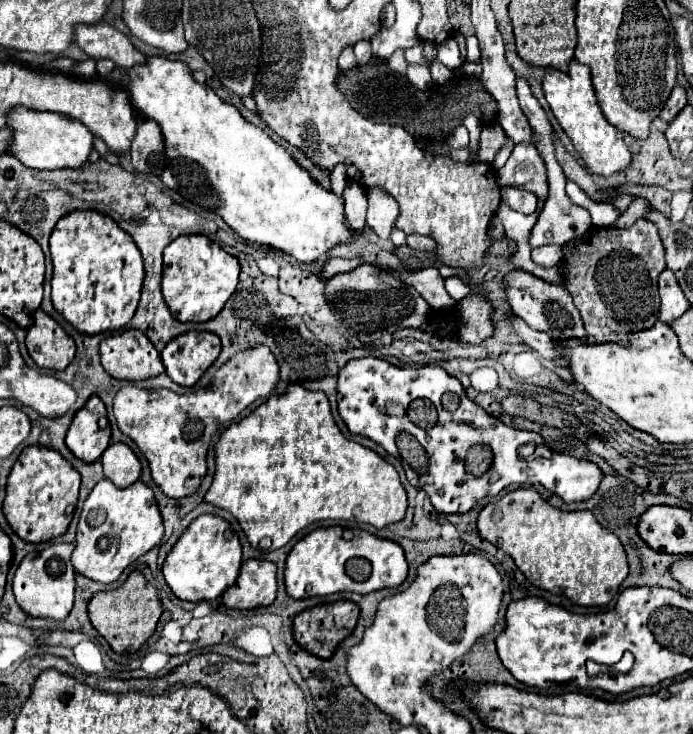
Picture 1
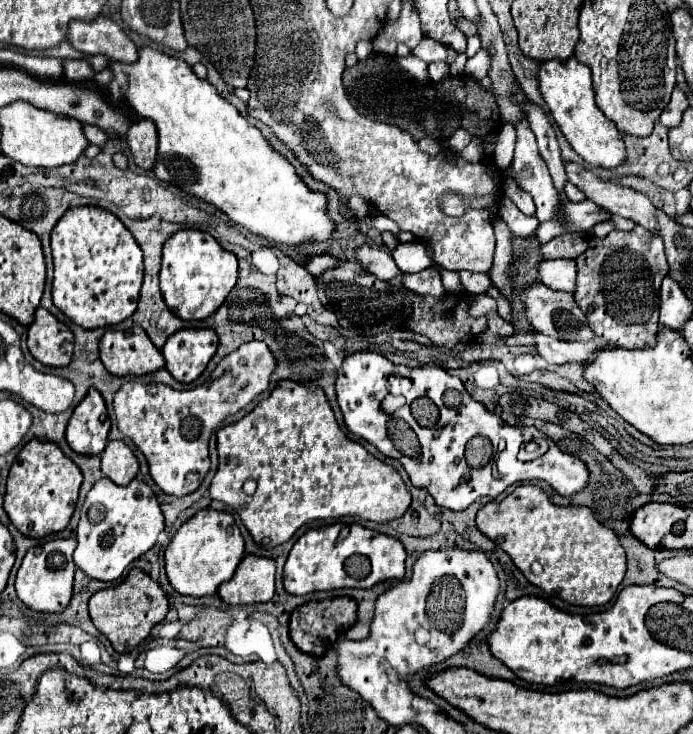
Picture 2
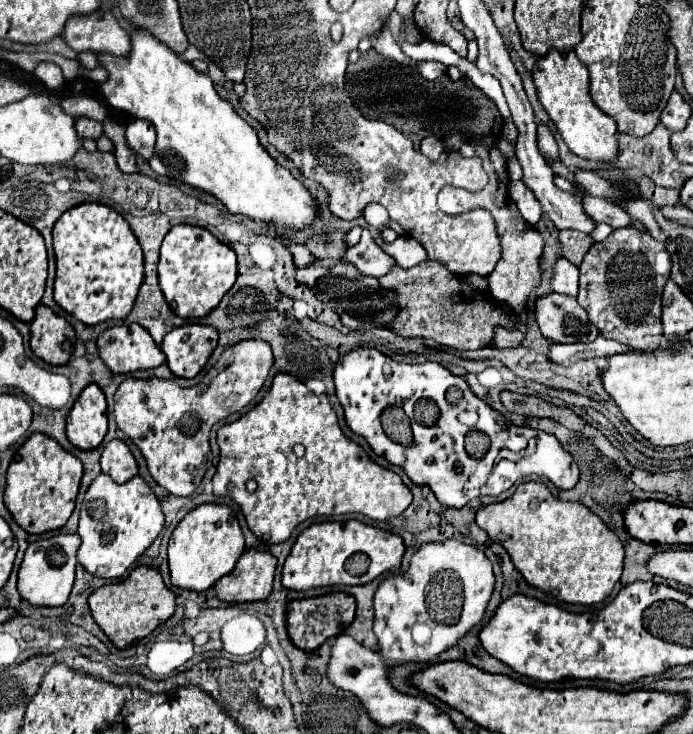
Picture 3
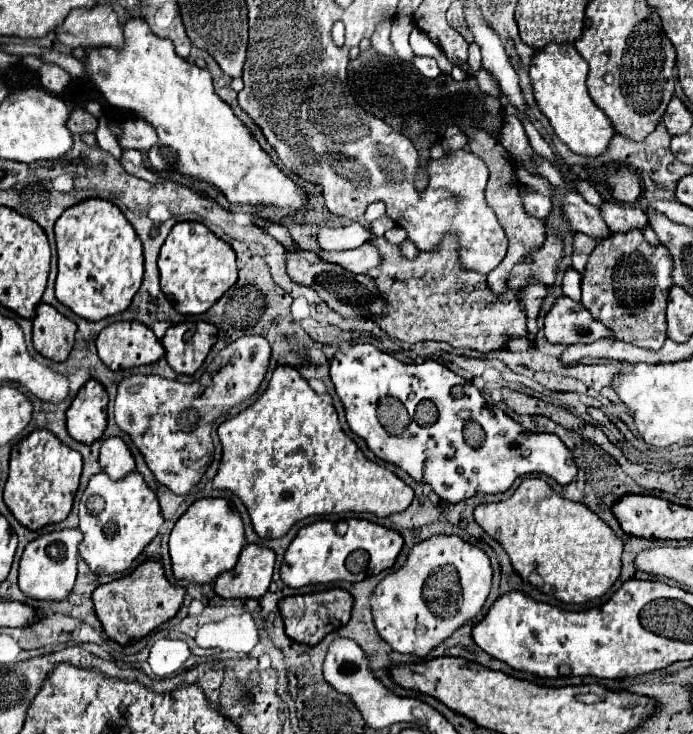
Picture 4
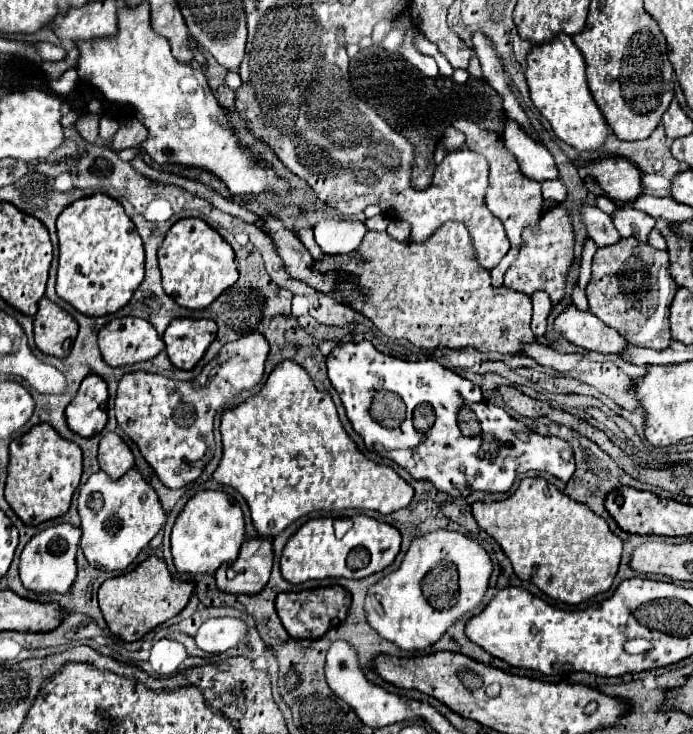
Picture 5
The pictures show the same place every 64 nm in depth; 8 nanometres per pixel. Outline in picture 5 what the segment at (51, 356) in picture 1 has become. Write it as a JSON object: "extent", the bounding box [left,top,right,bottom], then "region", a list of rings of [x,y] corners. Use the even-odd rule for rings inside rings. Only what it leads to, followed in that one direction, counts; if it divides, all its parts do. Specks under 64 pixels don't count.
{"extent":[34,298,78,358],"region":[[[48,298],[38,302],[38,312],[34,316],[34,340],[44,354],[56,358],[68,356],[76,334],[78,324],[68,312]]]}

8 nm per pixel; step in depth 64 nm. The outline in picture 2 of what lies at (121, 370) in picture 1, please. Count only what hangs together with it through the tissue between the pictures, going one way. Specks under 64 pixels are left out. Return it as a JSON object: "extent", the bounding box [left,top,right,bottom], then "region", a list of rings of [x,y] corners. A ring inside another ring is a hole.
{"extent":[100,328,164,376],"region":[[[142,328],[108,330],[100,338],[100,360],[114,376],[144,376],[164,368],[162,352]]]}

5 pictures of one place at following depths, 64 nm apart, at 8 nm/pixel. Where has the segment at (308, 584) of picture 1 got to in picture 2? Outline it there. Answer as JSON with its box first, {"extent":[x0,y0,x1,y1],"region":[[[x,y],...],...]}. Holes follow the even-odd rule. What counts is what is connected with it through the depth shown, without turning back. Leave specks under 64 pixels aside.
{"extent":[284,524,406,596],"region":[[[332,524],[312,528],[298,538],[284,564],[286,592],[304,596],[308,592],[332,588],[372,588],[382,580],[400,580],[404,576],[406,550],[398,538],[360,524],[350,524],[346,536],[340,536],[340,532],[342,524]]]}

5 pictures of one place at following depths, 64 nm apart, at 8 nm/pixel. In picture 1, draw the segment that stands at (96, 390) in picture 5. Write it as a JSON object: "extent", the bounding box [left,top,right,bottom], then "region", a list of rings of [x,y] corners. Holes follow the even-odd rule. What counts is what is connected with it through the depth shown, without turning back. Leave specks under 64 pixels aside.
{"extent":[66,396,110,462],"region":[[[92,396],[76,414],[66,432],[66,446],[84,462],[100,460],[110,444],[110,422],[106,406],[98,396]]]}

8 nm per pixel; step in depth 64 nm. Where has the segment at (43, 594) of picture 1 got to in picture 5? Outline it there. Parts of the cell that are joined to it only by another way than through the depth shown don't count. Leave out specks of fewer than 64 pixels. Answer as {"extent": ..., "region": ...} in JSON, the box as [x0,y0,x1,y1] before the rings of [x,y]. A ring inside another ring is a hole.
{"extent":[20,524,80,594],"region":[[[54,524],[38,532],[20,554],[20,578],[24,588],[32,592],[64,594],[76,578],[76,550],[80,542],[80,528],[72,524]]]}

